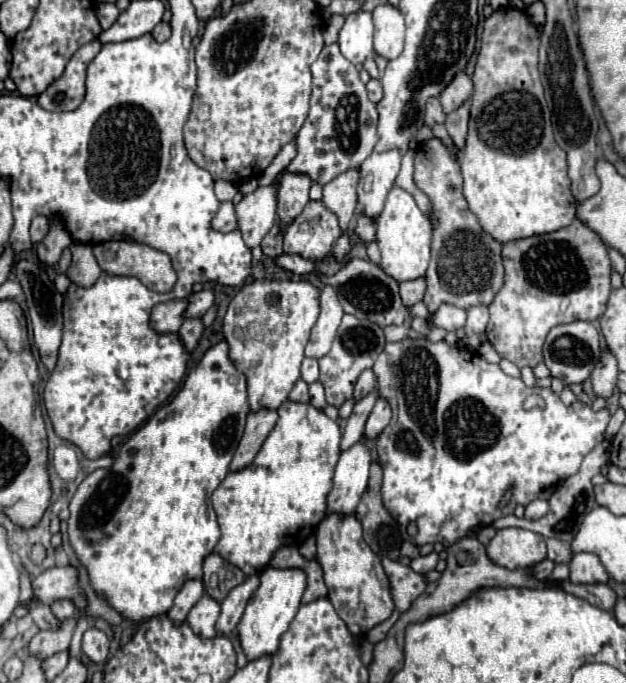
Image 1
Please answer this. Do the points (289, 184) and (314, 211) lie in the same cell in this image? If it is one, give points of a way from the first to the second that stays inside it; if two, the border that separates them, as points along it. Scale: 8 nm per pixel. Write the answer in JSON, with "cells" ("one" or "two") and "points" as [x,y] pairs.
{"cells":"two","points":[[283,230],[302,213],[304,207],[311,200]]}

